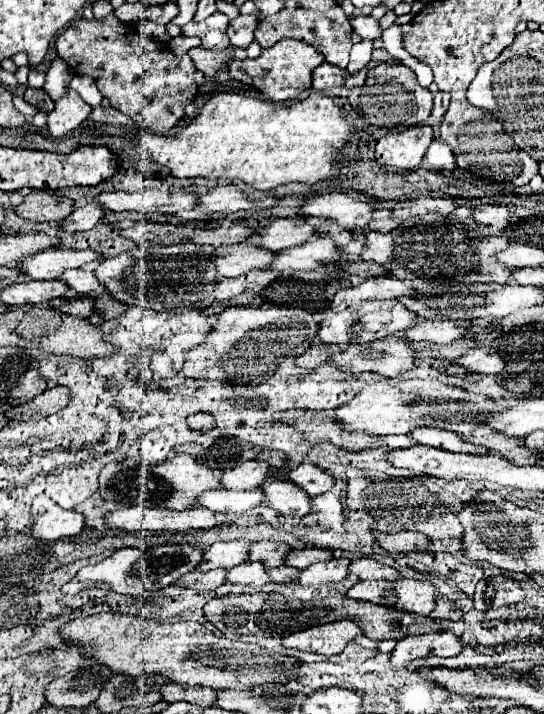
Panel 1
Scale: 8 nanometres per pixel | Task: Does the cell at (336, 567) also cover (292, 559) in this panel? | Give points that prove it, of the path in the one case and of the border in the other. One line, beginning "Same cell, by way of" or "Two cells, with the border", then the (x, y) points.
Two cells, with the border (302, 571), (305, 570), (305, 568), (311, 566), (311, 564), (316, 564), (317, 562), (324, 562), (327, 560), (331, 560), (331, 558), (334, 558)

